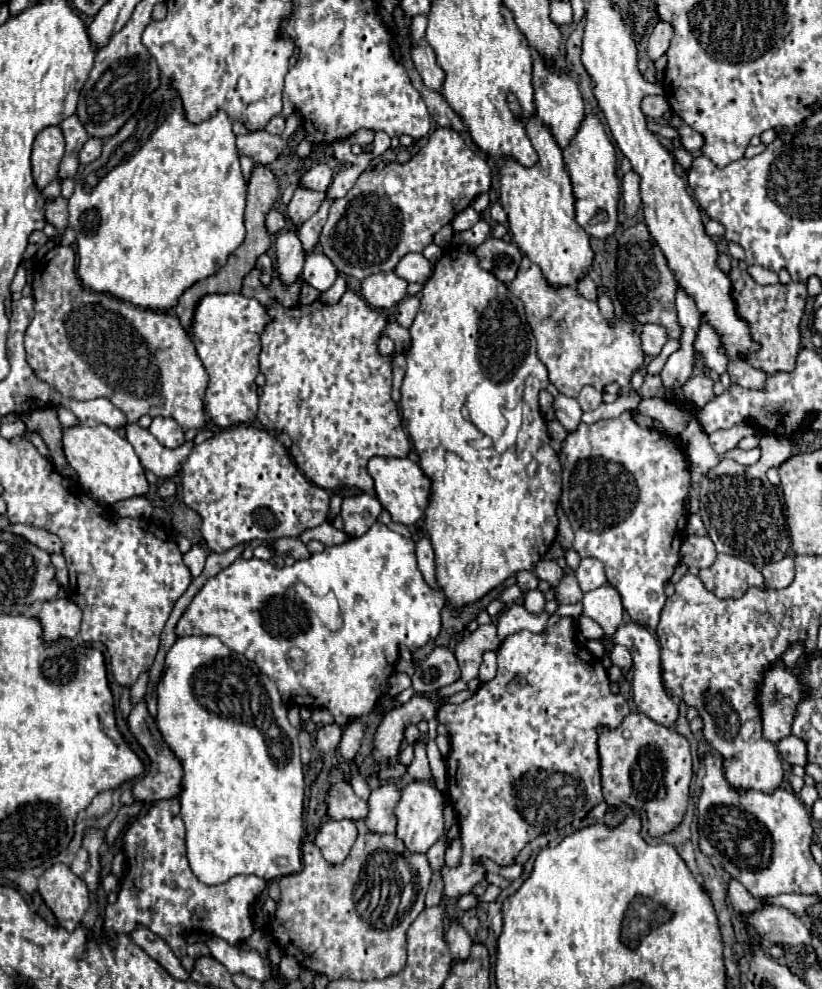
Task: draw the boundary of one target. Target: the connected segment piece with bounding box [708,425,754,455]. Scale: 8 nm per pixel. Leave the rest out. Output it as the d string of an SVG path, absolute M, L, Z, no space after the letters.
M736 425L734 429L726 429L726 431L718 431L718 433L710 433L710 445L712 449L722 455L734 447L738 447L740 439L744 439L748 435L748 431L754 431L754 425Z

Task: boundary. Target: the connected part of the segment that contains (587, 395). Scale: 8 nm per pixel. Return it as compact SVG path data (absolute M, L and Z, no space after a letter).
M586 387L578 395L578 403L580 403L582 411L592 411L592 409L596 409L602 403L602 393L596 391L594 387Z

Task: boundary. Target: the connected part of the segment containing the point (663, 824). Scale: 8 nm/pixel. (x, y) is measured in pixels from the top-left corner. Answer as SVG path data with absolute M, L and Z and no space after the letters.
M630 713L618 729L598 729L602 791L608 807L628 805L648 815L650 835L658 837L678 827L686 813L692 781L688 741L674 729L654 723L642 713Z

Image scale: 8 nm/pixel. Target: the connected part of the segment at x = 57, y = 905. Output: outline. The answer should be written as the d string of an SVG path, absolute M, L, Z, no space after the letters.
M62 863L44 871L38 879L38 893L66 931L74 931L80 925L90 905L86 883Z

